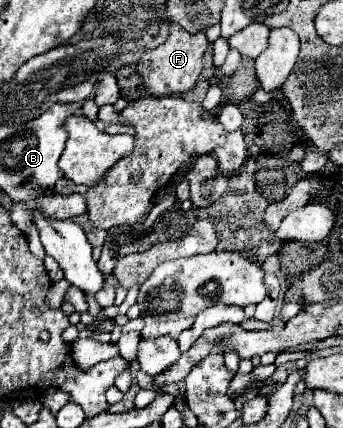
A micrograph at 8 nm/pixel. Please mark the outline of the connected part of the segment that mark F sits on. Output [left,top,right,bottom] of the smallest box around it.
[138,22,208,96]

